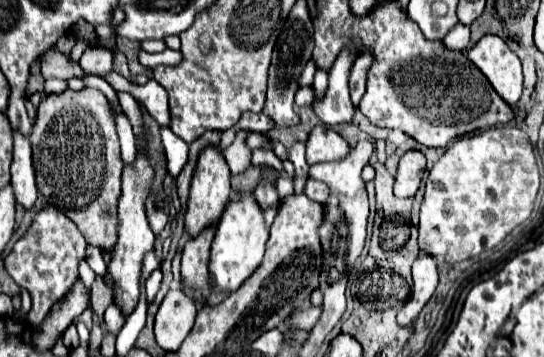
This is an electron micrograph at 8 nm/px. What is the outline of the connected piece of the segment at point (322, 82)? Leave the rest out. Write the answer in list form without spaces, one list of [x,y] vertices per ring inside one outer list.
[[[316,70],[314,84],[312,84],[312,90],[314,90],[314,102],[316,102],[316,100],[322,100],[326,88],[328,88],[328,74],[326,74],[324,70]]]

